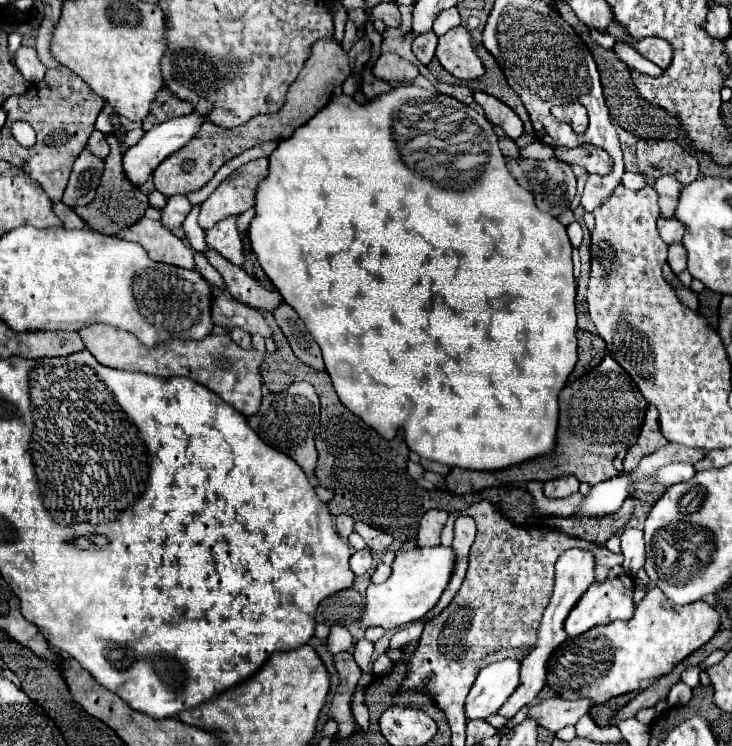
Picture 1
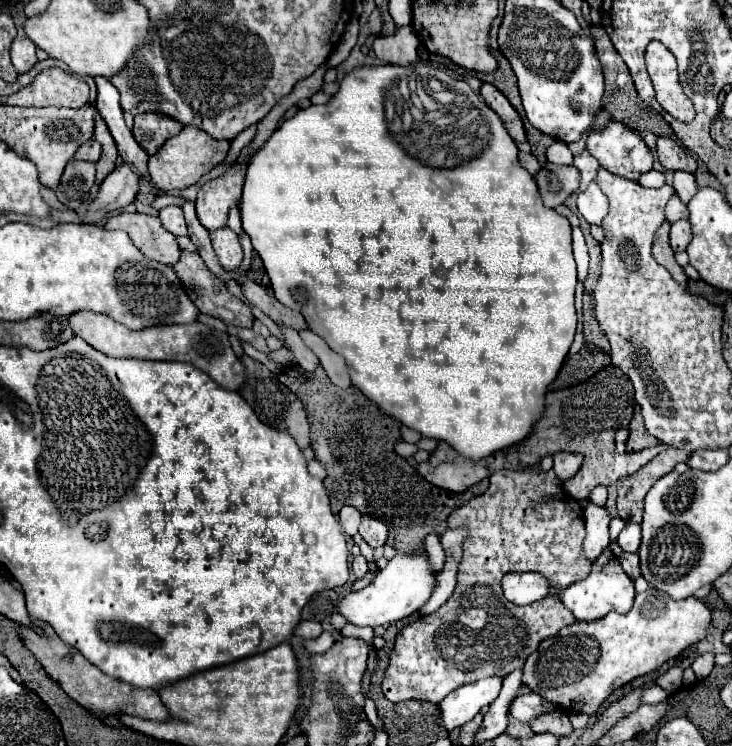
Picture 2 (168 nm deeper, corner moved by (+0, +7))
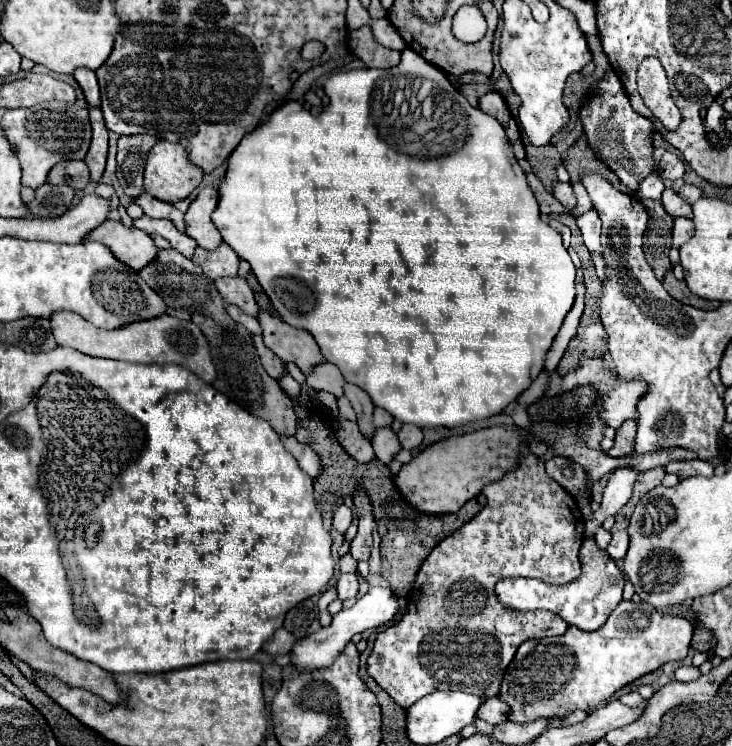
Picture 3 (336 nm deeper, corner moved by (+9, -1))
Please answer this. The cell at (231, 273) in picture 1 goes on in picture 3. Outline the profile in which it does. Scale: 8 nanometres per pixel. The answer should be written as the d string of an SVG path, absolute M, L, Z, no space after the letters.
M261 312L259 324L263 328L265 344L283 360L293 362L307 376L317 364L323 364L325 358L313 340L313 336L305 330L297 330L283 320Z

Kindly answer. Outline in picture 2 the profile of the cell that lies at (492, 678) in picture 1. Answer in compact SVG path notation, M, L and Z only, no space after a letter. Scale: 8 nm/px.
M488 676L478 682L464 684L462 688L456 688L450 692L440 704L440 722L446 730L458 728L464 722L472 720L482 706L488 706L496 700L500 688L502 688L502 676Z

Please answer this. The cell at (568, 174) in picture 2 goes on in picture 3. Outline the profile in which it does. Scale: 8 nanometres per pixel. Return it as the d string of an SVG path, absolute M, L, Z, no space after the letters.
M555 182L555 186L553 186L553 194L555 194L555 198L565 206L565 210L569 210L569 212L571 212L571 210L575 208L577 200L575 200L575 194L573 194L571 184Z

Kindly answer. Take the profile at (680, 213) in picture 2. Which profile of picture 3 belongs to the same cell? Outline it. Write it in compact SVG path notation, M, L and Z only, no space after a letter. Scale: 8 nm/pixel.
M665 188L663 192L663 198L661 198L665 210L677 218L677 216L685 216L685 218L691 218L693 212L691 212L691 204L685 204L685 200L681 200L681 196L673 190L673 188Z

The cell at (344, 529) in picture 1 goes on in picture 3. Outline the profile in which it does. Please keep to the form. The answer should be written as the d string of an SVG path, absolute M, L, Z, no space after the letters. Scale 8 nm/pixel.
M345 504L339 506L337 512L335 512L335 516L333 516L333 528L339 530L341 534L345 534L347 528L351 526L351 522L353 522L353 512L351 512L351 508L347 508Z

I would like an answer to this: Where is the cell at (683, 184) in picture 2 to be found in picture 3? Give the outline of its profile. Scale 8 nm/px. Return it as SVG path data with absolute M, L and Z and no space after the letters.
M685 184L685 186L679 190L679 196L681 196L685 202L693 204L693 202L697 202L697 200L703 196L703 192L701 192L701 188L697 188L697 186Z

